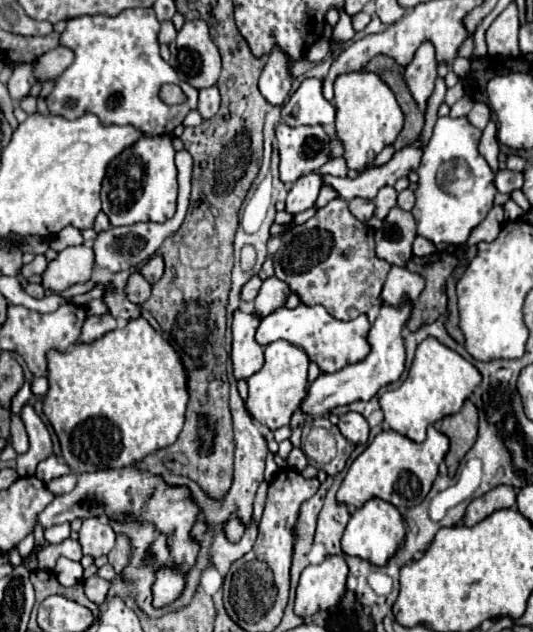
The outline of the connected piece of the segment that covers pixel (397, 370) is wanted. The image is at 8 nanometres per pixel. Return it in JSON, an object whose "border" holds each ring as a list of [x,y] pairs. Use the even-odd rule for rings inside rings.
{"border":[[[405,303],[403,307],[381,307],[371,331],[369,331],[369,345],[371,353],[351,367],[345,367],[337,373],[319,375],[309,387],[307,395],[301,401],[301,411],[307,419],[327,417],[339,405],[351,405],[353,401],[369,401],[381,387],[397,381],[405,369],[405,345],[403,345],[403,327],[411,315],[411,305]]]}

